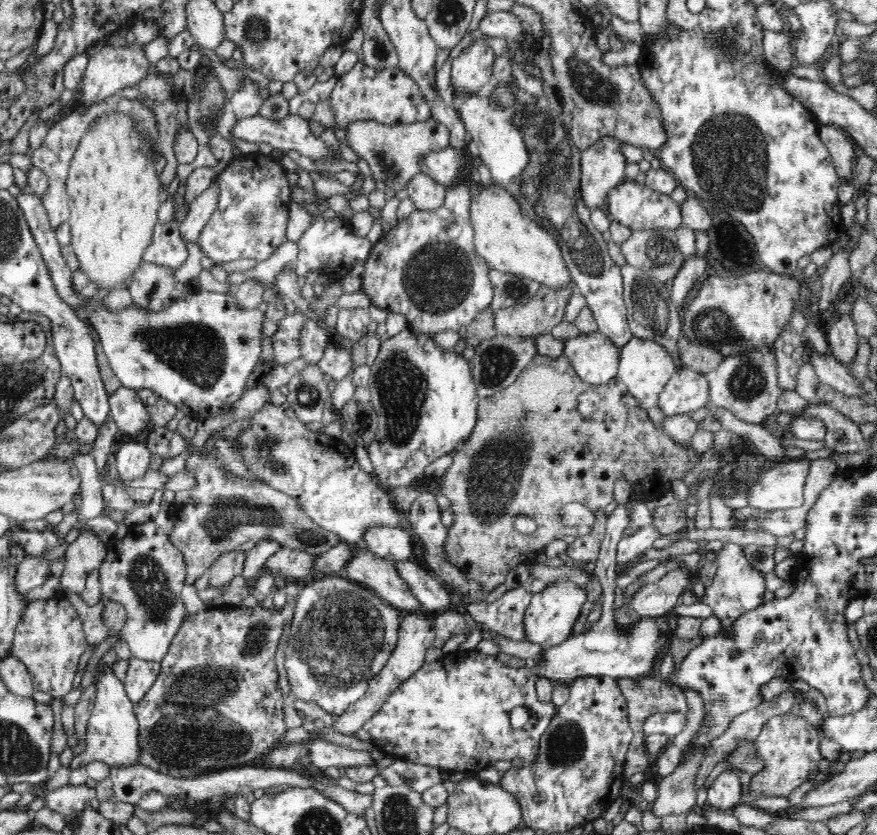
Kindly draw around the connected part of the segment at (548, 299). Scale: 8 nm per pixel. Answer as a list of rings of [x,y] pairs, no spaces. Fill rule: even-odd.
[[[570,281],[561,289],[552,289],[550,285],[542,283],[537,293],[528,299],[528,302],[501,308],[494,312],[494,325],[496,332],[508,336],[535,337],[536,335],[548,335],[552,328],[562,322],[564,318],[564,308],[568,304],[568,299],[572,296],[575,282]]]

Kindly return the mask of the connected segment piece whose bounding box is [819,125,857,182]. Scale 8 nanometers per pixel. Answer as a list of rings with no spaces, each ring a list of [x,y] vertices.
[[[819,125],[819,135],[831,154],[841,182],[852,182],[852,170],[857,157],[854,144],[848,140],[848,134],[834,125]]]

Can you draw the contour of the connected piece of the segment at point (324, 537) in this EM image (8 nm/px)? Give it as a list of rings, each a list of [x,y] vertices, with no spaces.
[[[207,448],[198,450],[188,456],[186,468],[183,472],[190,471],[196,479],[196,486],[192,490],[182,489],[174,496],[174,502],[170,507],[169,518],[174,521],[174,527],[169,531],[169,539],[180,553],[184,555],[187,574],[185,584],[195,584],[196,579],[225,553],[241,551],[248,553],[260,540],[273,540],[280,546],[306,552],[310,555],[320,555],[342,542],[339,536],[328,532],[325,528],[318,526],[311,518],[302,512],[302,509],[292,497],[275,490],[262,481],[249,482],[243,478],[235,478],[234,475],[226,473],[225,462],[217,460],[213,454],[207,452]]]

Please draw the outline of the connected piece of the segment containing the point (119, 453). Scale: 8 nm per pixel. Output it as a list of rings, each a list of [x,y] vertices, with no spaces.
[[[119,441],[113,452],[116,456],[119,479],[138,484],[149,469],[151,451],[142,442],[123,444]]]

